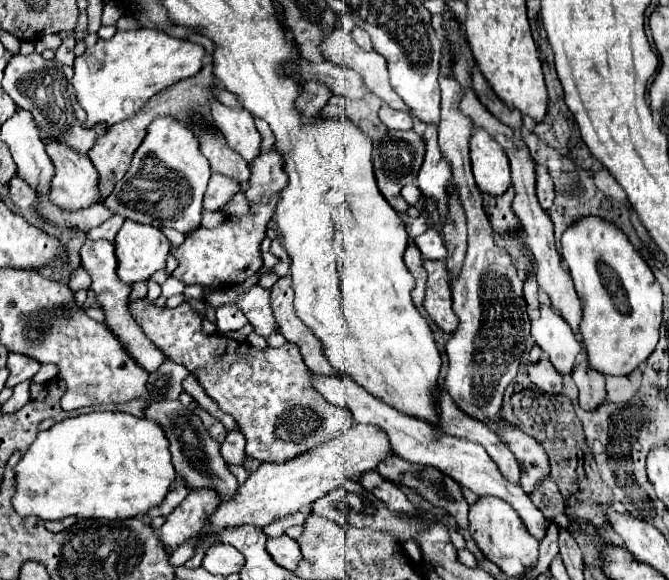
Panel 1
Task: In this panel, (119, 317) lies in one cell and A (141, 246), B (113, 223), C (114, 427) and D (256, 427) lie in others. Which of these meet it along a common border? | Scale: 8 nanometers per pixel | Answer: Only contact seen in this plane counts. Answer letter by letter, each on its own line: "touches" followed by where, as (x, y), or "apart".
A: touches (117, 266)
B: touches (100, 239)
C: apart
D: touches (145, 333)

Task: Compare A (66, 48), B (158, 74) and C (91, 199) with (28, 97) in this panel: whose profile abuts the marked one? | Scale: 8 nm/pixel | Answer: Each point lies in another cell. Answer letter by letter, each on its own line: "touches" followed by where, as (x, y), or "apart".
A: touches (61, 63)
B: touches (81, 104)
C: touches (65, 145)

